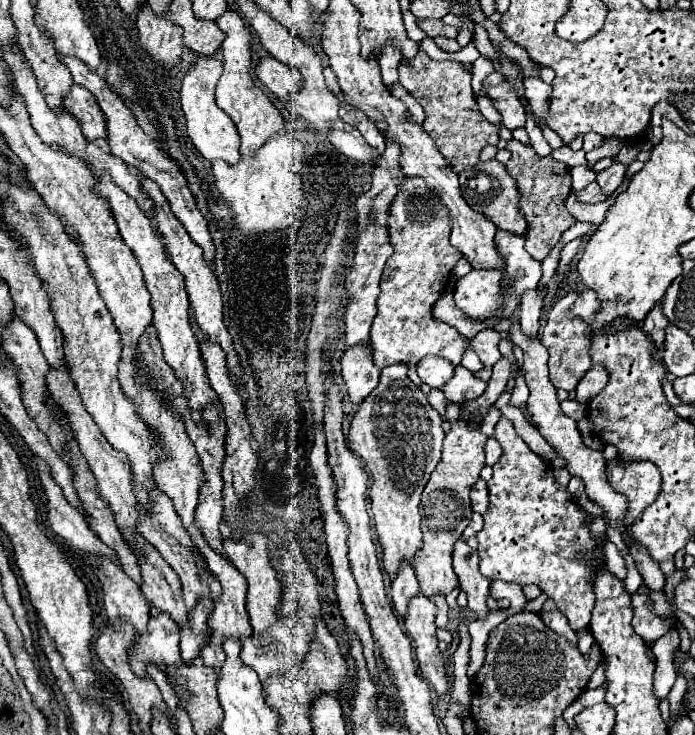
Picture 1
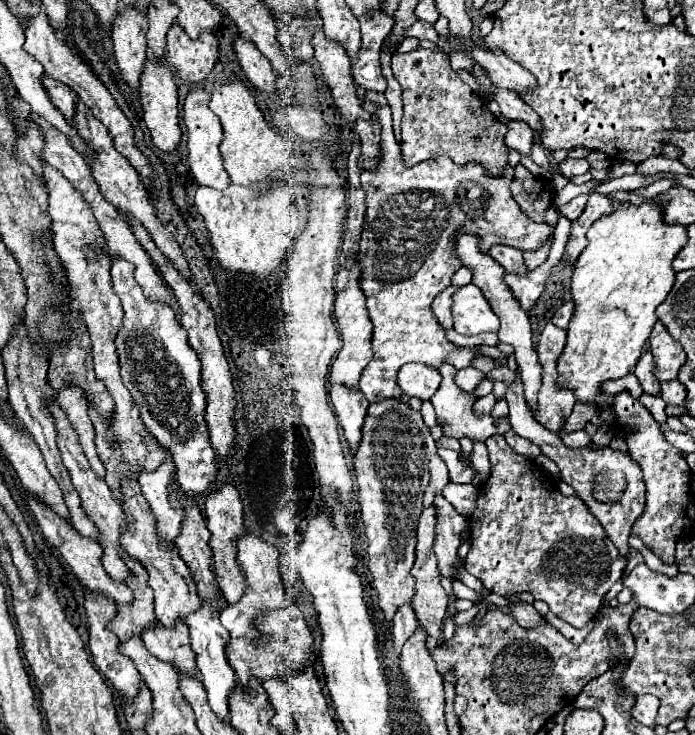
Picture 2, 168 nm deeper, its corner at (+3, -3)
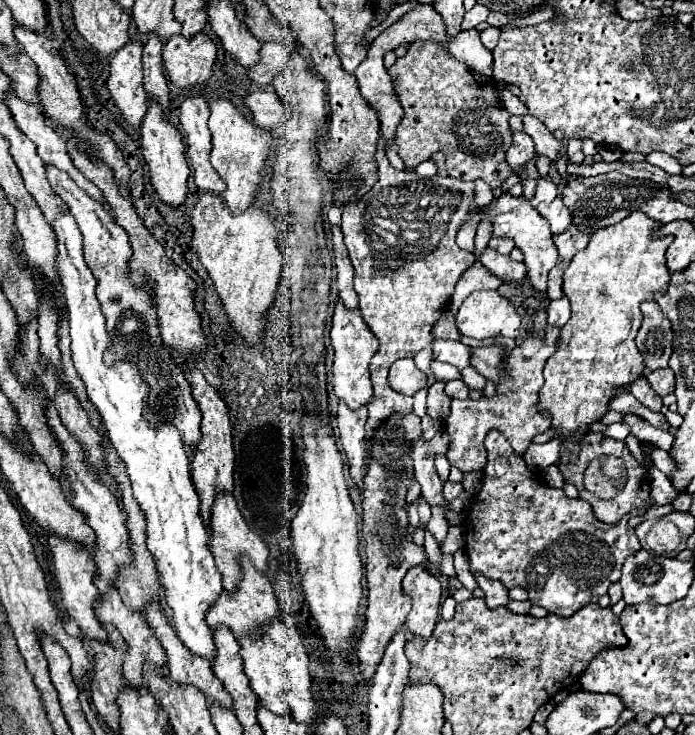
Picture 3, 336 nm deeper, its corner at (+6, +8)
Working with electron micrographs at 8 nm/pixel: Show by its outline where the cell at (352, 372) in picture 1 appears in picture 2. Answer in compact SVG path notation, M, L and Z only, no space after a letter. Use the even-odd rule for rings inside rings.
M331 386L329 392L333 410L337 414L339 426L343 428L343 436L351 448L351 452L355 454L359 448L359 440L361 440L361 428L367 416L367 408L369 402L363 396L363 392L351 392L351 388L343 388L343 386Z

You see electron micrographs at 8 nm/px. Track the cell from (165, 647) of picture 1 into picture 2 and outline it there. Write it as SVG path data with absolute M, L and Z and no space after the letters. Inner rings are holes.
M121 550L119 556L123 556L123 562L131 572L125 584L133 590L133 602L125 606L119 604L117 616L111 620L111 630L123 642L131 634L141 634L143 628L149 628L157 620L155 620L155 612L151 612L153 592L151 588L147 588L147 572L143 572L143 566L137 560L133 560L125 550Z

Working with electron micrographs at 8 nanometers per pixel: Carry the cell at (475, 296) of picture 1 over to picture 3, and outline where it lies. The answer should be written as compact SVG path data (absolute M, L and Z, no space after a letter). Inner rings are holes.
M474 291L460 305L456 325L464 337L474 339L488 339L494 335L518 337L520 315L498 291Z

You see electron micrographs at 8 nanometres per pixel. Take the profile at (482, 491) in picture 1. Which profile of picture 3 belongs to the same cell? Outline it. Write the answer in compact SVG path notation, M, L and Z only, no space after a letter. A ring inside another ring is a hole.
M444 481L444 497L446 497L446 501L452 501L452 499L456 499L456 497L458 497L462 491L464 491L462 483Z

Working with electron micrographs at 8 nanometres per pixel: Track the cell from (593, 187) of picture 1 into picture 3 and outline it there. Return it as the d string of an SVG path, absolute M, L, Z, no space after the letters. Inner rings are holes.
M560 195L552 203L540 203L536 209L550 223L552 233L562 233L572 221L572 213L568 213L568 209L564 209Z

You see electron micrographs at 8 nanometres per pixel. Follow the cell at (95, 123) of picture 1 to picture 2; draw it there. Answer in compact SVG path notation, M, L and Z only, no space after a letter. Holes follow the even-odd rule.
M43 74L43 80L41 80L41 82L43 82L43 88L45 88L45 92L49 94L53 106L63 114L63 118L65 118L67 122L73 120L77 94L75 94L71 88L67 88L63 82L53 80L53 78L45 76L45 74Z

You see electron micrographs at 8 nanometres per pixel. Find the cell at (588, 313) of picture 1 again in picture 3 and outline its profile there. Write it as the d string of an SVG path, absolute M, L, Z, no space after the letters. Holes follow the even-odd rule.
M560 297L556 301L550 301L548 305L548 323L562 327L570 319L570 301L568 297Z

